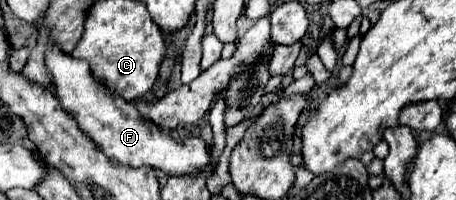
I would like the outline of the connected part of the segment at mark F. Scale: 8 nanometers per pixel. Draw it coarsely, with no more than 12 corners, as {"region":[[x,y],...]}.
{"region":[[47,51],[57,97],[107,157],[191,175],[201,137],[175,141],[113,99],[85,61]]}

